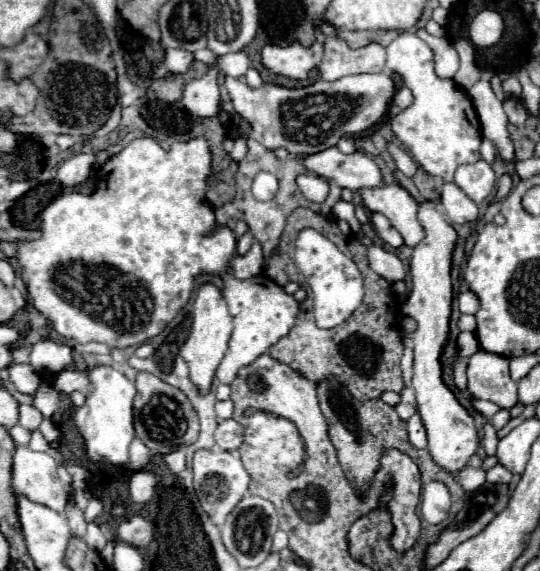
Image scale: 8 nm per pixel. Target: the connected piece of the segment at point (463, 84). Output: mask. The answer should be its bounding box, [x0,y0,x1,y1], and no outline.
[454,54,480,88]

